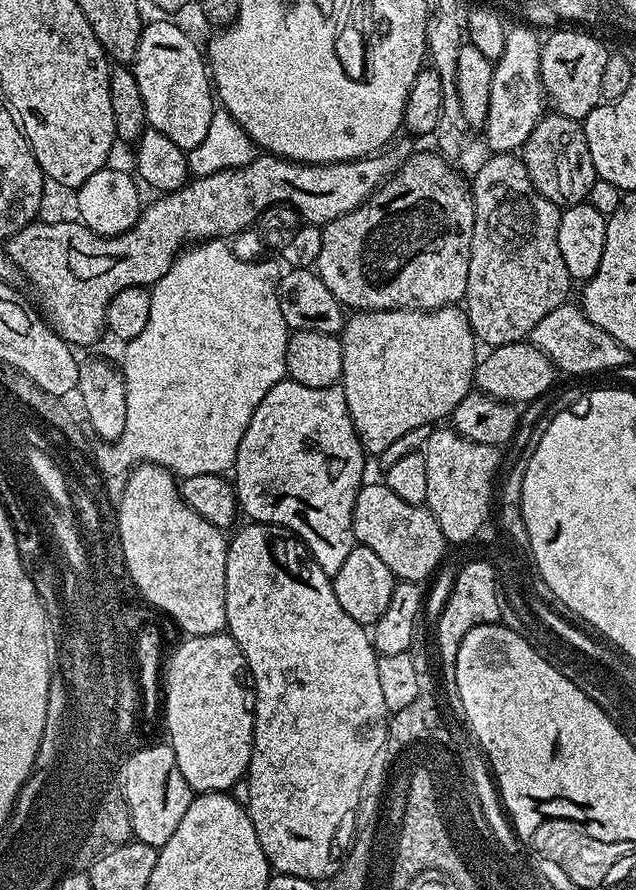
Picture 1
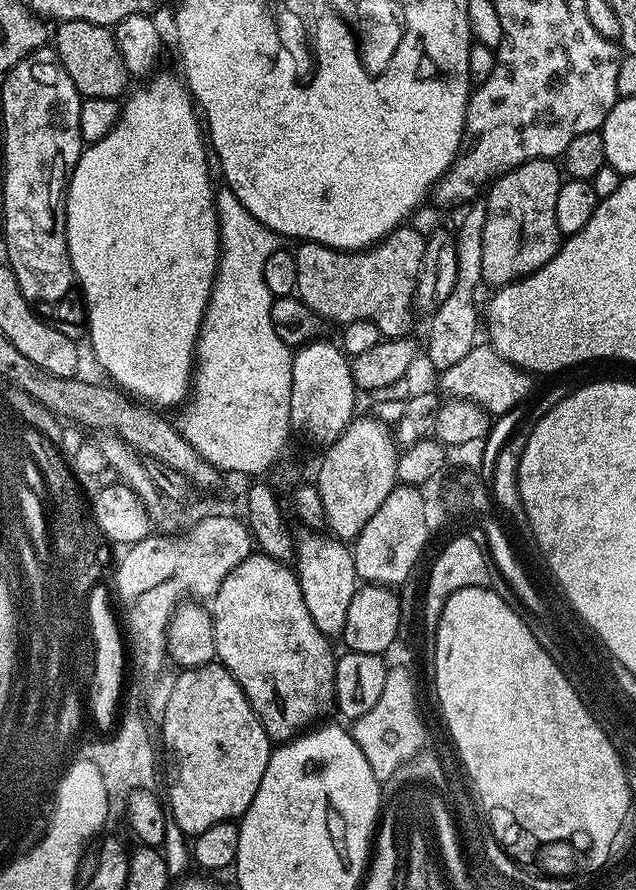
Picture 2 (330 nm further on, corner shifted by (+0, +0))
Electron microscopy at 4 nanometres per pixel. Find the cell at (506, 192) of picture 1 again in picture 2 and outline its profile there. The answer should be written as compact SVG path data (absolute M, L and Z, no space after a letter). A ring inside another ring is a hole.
M555 159L528 160L492 181L486 192L488 213L482 231L481 278L485 285L513 284L554 258L562 243L556 217L561 183L562 172Z

